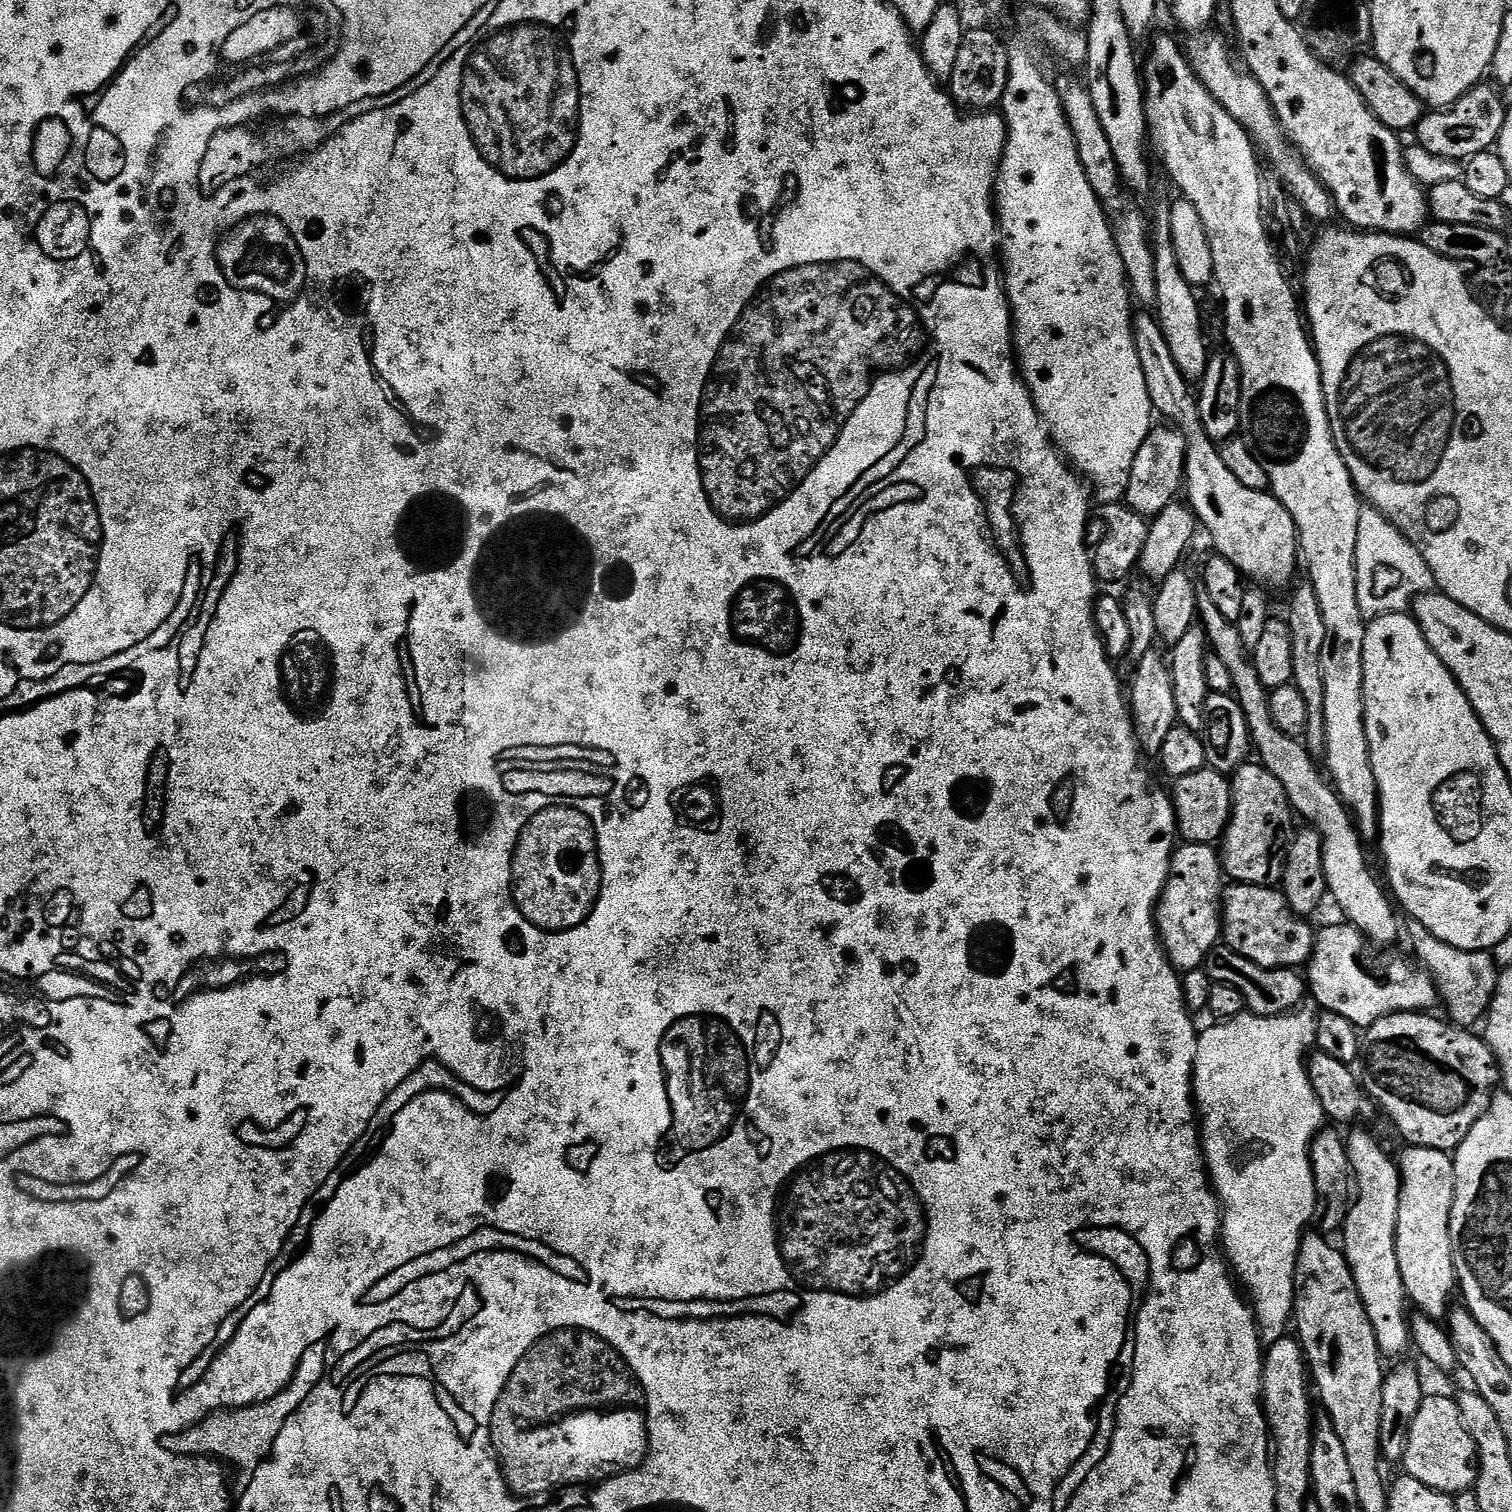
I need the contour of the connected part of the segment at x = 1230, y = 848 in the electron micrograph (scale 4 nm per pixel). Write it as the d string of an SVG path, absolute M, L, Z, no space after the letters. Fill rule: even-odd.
M1245 762L1231 773L1232 814L1222 837L1222 863L1229 881L1237 884L1276 886L1284 875L1284 859L1294 835L1292 804L1282 790L1282 782L1259 762Z

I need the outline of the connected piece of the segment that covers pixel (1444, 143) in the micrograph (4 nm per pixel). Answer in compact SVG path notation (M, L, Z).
M1481 82L1462 98L1455 100L1449 108L1425 111L1414 129L1415 143L1430 150L1430 154L1438 154L1438 158L1457 162L1465 162L1479 152L1495 149L1502 122L1509 111L1499 91L1499 87Z

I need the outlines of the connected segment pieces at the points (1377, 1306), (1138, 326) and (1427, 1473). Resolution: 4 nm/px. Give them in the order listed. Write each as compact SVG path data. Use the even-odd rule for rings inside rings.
M1360 1126L1353 1127L1352 1133L1347 1133L1346 1143L1348 1157L1354 1177L1354 1199L1352 1209L1346 1218L1342 1229L1344 1244L1342 1251L1348 1260L1350 1270L1354 1274L1354 1282L1358 1286L1358 1294L1362 1298L1362 1306L1370 1318L1370 1326L1374 1326L1374 1338L1380 1347L1381 1357L1400 1356L1412 1344L1412 1329L1410 1327L1410 1301L1404 1290L1402 1270L1398 1270L1398 1250L1396 1249L1396 1227L1398 1226L1398 1202L1400 1201L1400 1169L1397 1161L1388 1157L1383 1146L1368 1132L1363 1132Z
M1146 310L1137 311L1132 319L1132 333L1135 349L1138 350L1142 372L1146 375L1153 409L1168 418L1187 442L1184 474L1187 503L1197 517L1197 521L1210 531L1216 546L1215 551L1227 558L1247 579L1254 578L1260 584L1280 586L1292 576L1297 564L1299 539L1296 523L1279 499L1267 491L1250 490L1243 486L1227 469L1221 458L1217 443L1209 438L1202 427L1198 413L1196 396L1166 345L1159 321ZM1144 311L1144 312L1140 312ZM1148 312L1148 313L1146 313Z
M1425 1395L1410 1426L1408 1445L1402 1459L1403 1471L1439 1492L1467 1492L1476 1483L1476 1443L1462 1422L1459 1403L1448 1396Z

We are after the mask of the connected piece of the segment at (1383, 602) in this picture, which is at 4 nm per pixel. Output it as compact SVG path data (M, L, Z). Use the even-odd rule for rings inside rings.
M1368 506L1358 518L1356 589L1358 606L1365 618L1408 612L1418 596L1433 591L1434 581L1426 558L1382 513Z

